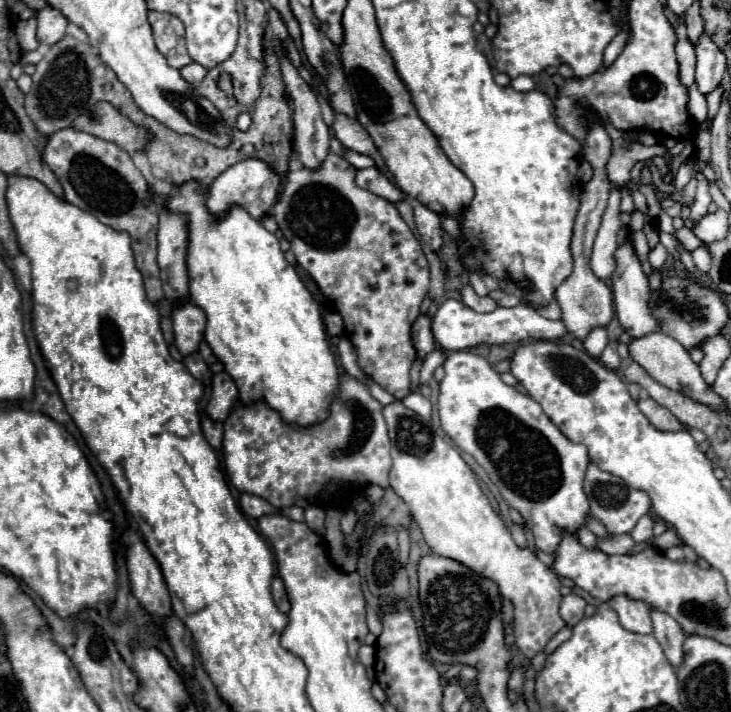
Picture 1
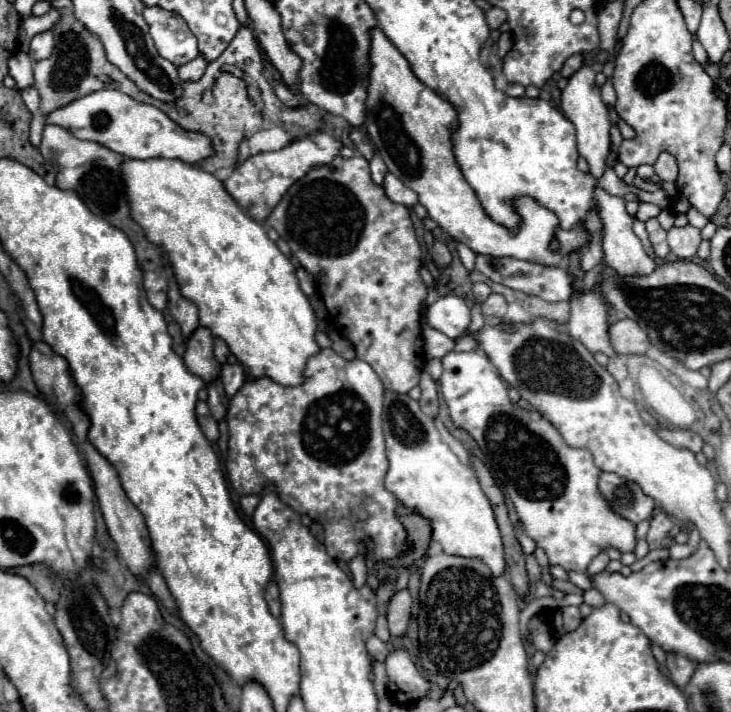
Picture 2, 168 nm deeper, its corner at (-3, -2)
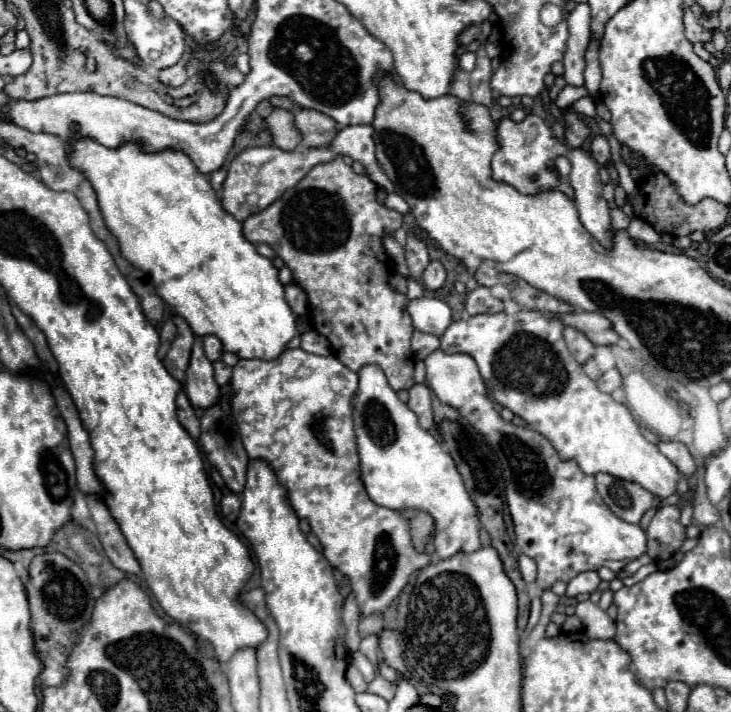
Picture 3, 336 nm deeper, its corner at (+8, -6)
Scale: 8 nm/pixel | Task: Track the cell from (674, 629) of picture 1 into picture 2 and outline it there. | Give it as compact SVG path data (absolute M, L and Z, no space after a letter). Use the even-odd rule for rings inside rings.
M667 654L667 668L669 668L669 676L671 676L671 682L677 686L677 688L683 688L693 672L695 672L695 662L687 660L685 656L675 656L675 654Z

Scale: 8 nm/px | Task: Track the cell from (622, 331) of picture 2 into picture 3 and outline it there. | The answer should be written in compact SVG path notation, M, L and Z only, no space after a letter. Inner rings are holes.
M572 312L572 314L558 314L558 318L588 336L588 340L596 346L612 346L618 344L620 336L616 336L616 330L612 328L612 322L606 316L600 316L596 312Z

